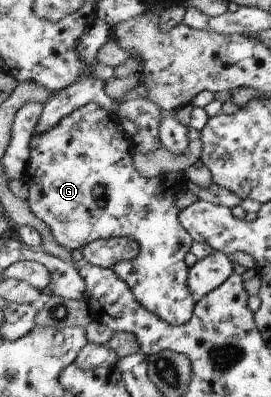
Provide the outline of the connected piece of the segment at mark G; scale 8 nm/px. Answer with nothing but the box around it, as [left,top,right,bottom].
[24,102,196,325]

